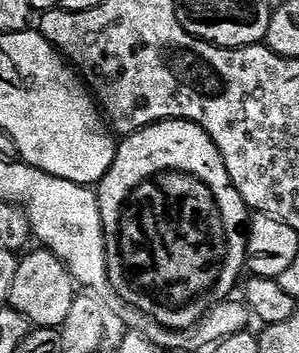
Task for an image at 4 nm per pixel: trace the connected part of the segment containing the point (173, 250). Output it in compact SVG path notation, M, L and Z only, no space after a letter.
M161 120L159 124L150 124L141 128L131 136L125 137L118 144L112 166L108 174L96 185L98 193L98 205L100 206L100 218L102 229L106 239L106 265L108 266L108 278L113 295L118 295L130 308L135 308L135 313L152 318L157 324L163 324L166 328L192 328L215 304L222 303L231 295L234 287L239 287L244 276L246 266L246 234L248 231L248 209L244 198L236 190L236 186L230 182L230 175L224 166L224 158L212 142L212 138L199 124L190 120Z

